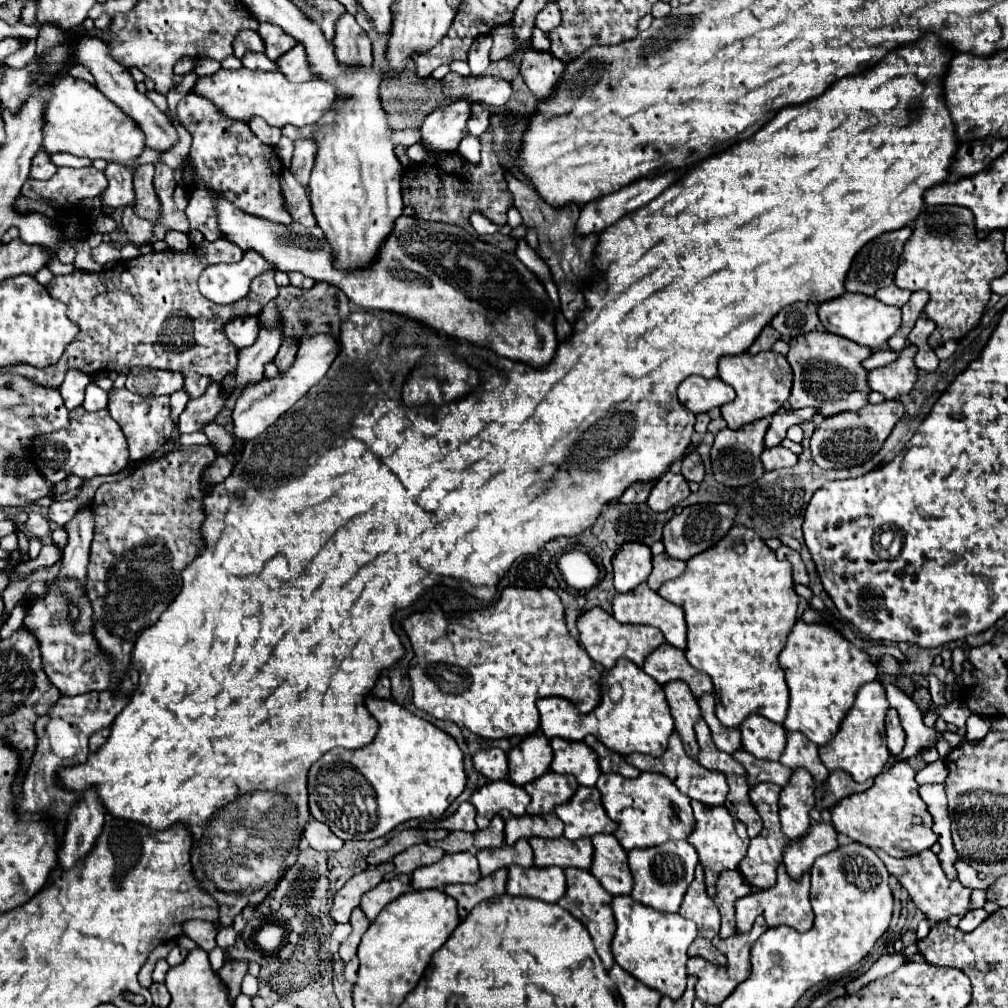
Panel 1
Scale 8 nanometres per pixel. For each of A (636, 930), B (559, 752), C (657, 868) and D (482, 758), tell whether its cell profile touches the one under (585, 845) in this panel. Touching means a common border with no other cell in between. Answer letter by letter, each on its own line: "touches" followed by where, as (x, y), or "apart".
A: apart
B: apart
C: apart
D: apart

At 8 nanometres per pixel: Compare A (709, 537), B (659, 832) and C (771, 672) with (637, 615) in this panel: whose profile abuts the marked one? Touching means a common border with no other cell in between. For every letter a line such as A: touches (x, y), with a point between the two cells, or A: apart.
A: apart
B: apart
C: touches (682, 610)

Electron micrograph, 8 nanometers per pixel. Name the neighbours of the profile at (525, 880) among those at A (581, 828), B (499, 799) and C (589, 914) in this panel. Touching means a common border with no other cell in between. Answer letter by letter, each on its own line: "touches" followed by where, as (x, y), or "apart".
A: apart
B: apart
C: touches (565, 886)

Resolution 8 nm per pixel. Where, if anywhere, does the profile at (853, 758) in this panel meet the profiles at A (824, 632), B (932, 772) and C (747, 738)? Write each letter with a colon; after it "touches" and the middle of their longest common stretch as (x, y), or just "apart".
A: touches (846, 713)
B: apart
C: apart

